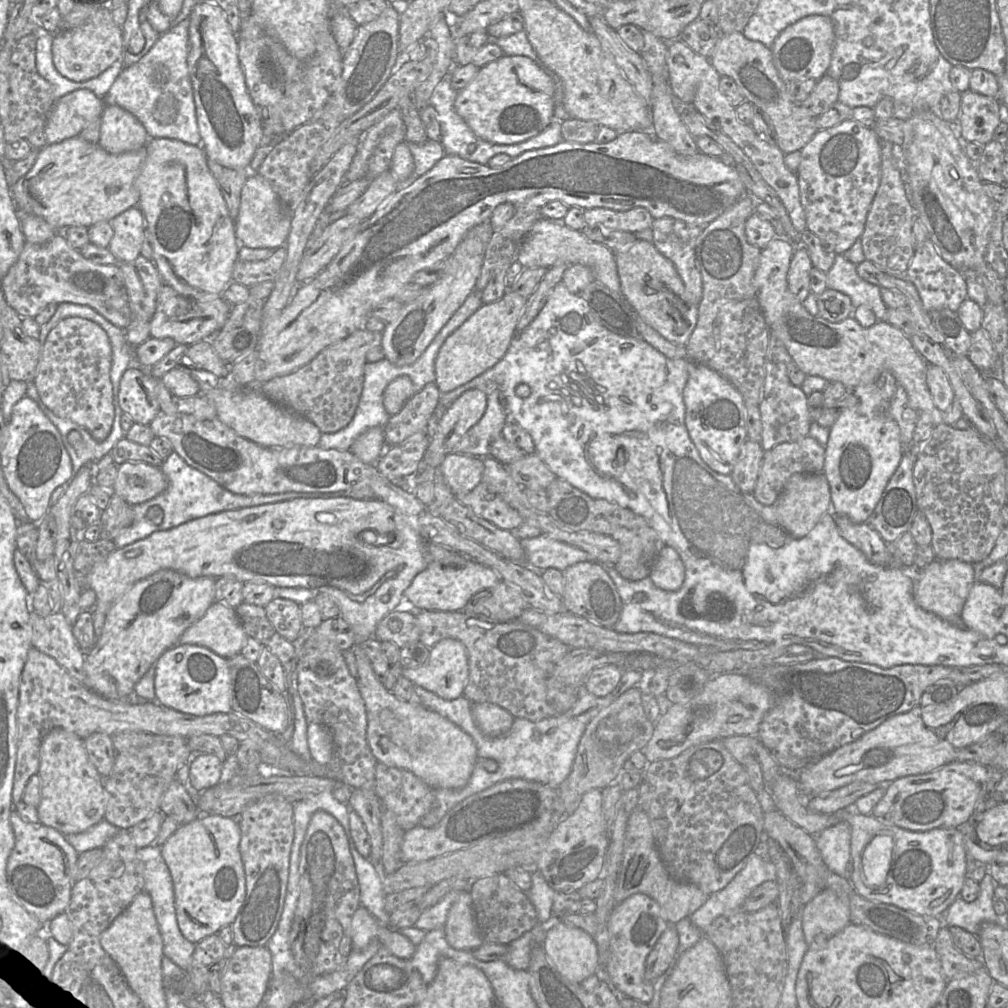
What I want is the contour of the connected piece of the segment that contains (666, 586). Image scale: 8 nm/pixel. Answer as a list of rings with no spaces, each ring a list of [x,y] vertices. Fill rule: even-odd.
[[[665,545],[648,576],[654,585],[665,591],[677,591],[685,579],[685,566],[678,552]]]

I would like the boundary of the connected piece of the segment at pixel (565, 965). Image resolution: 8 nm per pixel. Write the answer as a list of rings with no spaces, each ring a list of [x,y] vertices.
[[[553,920],[542,945],[559,973],[571,982],[581,983],[597,972],[597,943],[580,928]]]

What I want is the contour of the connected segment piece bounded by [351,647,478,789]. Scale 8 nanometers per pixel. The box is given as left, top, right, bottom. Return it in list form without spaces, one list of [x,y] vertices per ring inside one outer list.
[[[363,648],[351,650],[356,656],[357,683],[367,713],[367,741],[378,763],[408,770],[432,789],[464,787],[478,759],[472,737],[439,713],[394,696],[375,675]]]

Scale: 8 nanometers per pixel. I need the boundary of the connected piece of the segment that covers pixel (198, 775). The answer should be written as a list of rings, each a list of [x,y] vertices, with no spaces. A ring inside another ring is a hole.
[[[195,754],[187,764],[189,766],[189,784],[197,792],[203,792],[220,783],[223,761],[216,755]]]

